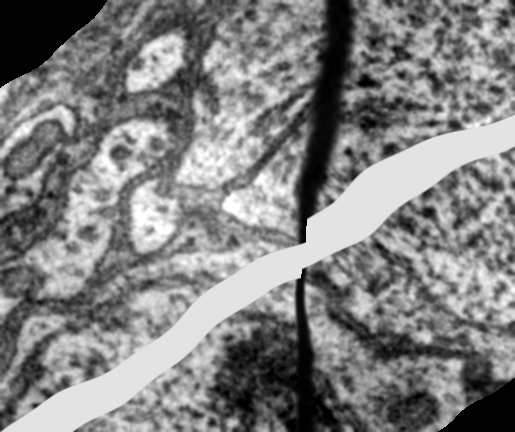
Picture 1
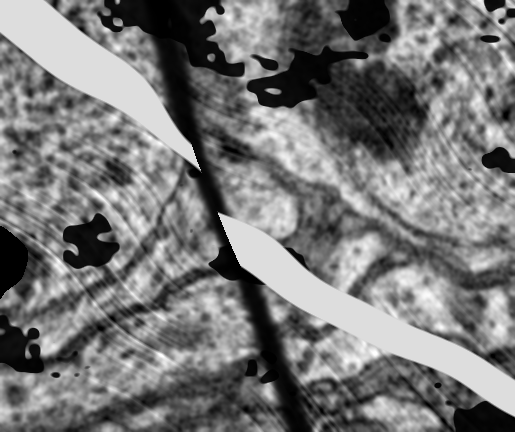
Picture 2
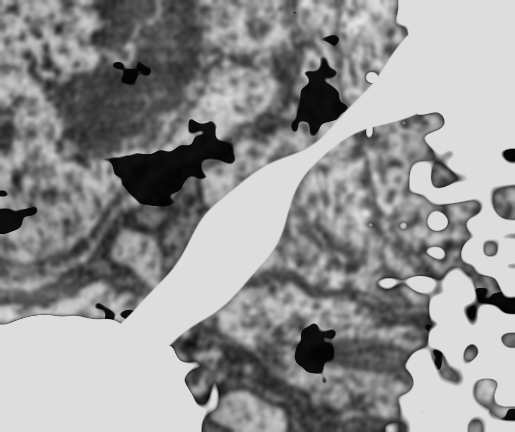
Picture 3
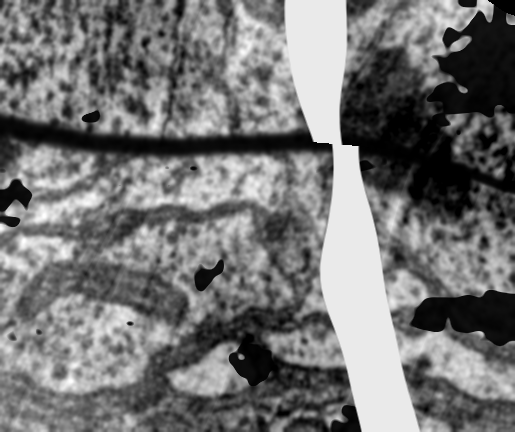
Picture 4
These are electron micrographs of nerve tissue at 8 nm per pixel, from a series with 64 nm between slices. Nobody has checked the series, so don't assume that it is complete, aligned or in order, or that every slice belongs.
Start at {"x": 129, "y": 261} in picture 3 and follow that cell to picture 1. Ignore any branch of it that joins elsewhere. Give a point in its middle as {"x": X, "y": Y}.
{"x": 154, "y": 215}

